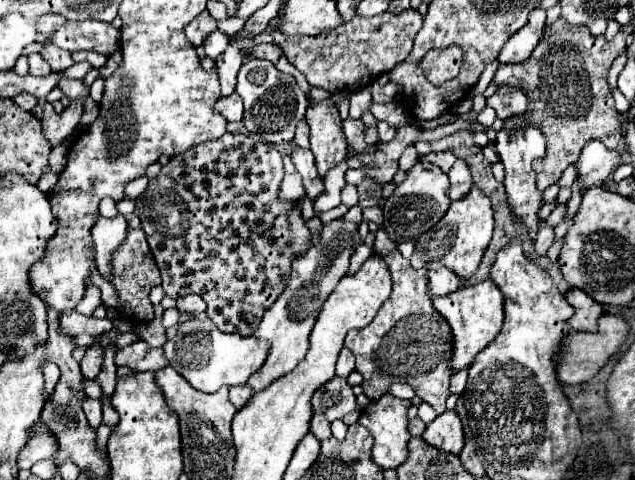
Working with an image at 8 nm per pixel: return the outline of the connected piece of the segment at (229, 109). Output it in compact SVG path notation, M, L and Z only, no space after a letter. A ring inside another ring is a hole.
M232 93L230 97L220 97L216 101L216 111L222 113L228 121L242 121L242 101L240 101L240 95Z

